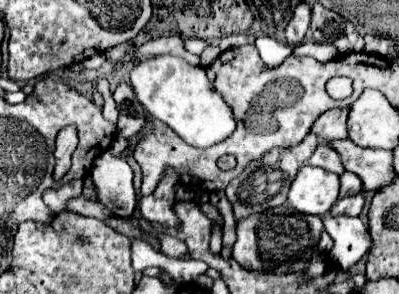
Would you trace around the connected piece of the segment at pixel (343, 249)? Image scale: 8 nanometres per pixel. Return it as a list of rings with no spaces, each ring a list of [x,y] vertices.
[[[329,214],[323,218],[323,224],[335,242],[329,256],[341,270],[349,270],[369,252],[373,240],[361,218]]]

